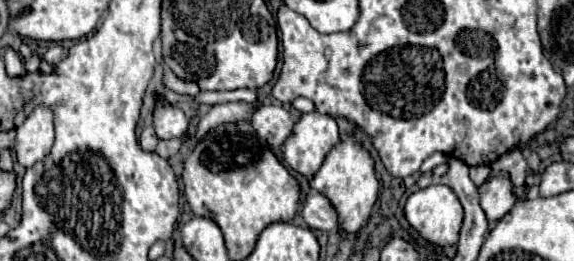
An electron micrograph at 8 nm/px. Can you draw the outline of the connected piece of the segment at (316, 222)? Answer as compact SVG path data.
M311 193L305 197L301 217L311 229L319 229L319 231L339 229L339 215L335 207L329 203L329 199L325 199L325 195L321 193Z

